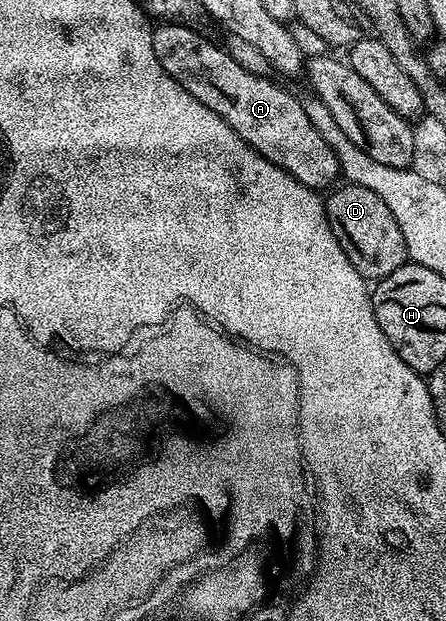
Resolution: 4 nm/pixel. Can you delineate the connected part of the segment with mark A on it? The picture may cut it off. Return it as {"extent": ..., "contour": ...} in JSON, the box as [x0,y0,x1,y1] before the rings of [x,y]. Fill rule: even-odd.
{"extent":[150,21,341,189],"contour":[[[164,21],[159,26],[157,31],[155,28],[151,32],[150,42],[162,69],[188,88],[202,105],[214,109],[214,113],[218,113],[218,117],[222,117],[222,121],[226,121],[226,125],[230,125],[230,129],[234,129],[234,133],[245,139],[258,154],[266,157],[266,161],[313,189],[331,188],[341,178],[334,149],[326,145],[322,133],[318,133],[310,117],[306,117],[303,102],[299,98],[296,100],[282,84],[275,83],[280,81],[254,74],[224,54],[223,46],[216,44],[215,47],[206,36],[180,27],[184,25],[179,22]]]}

